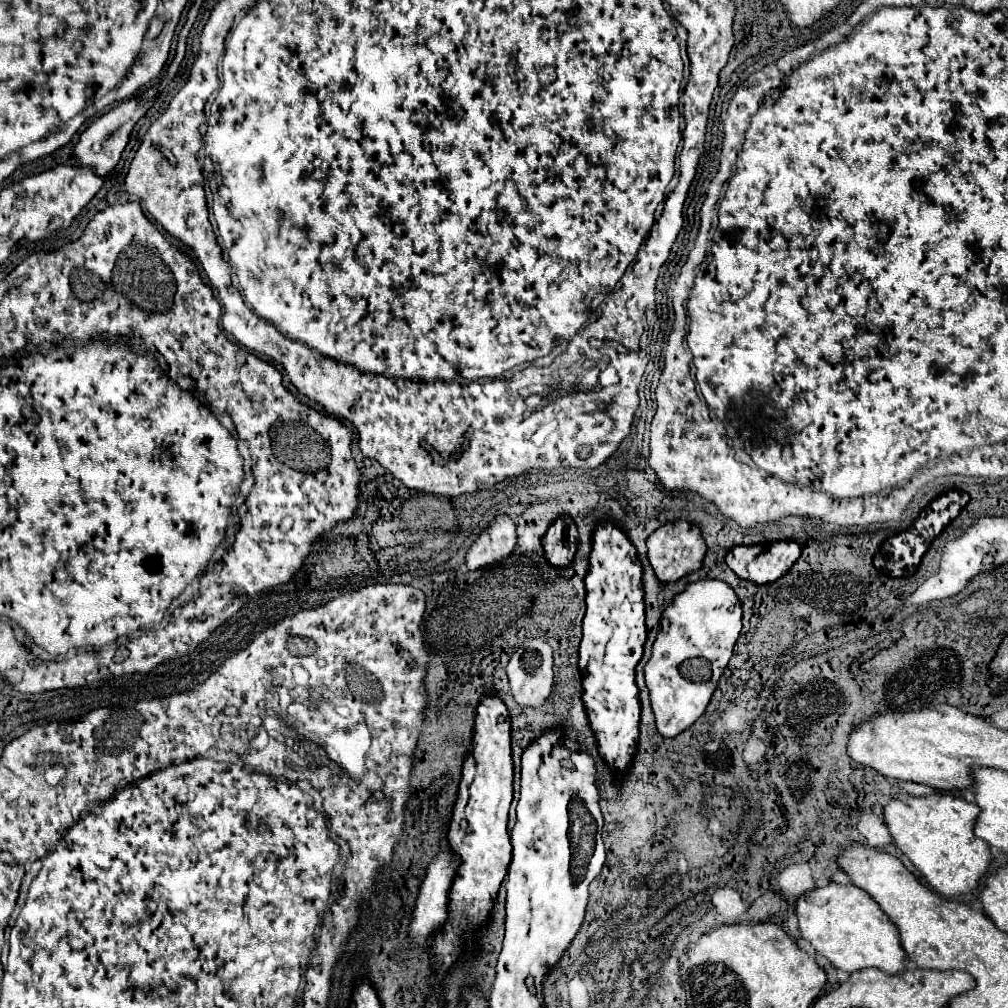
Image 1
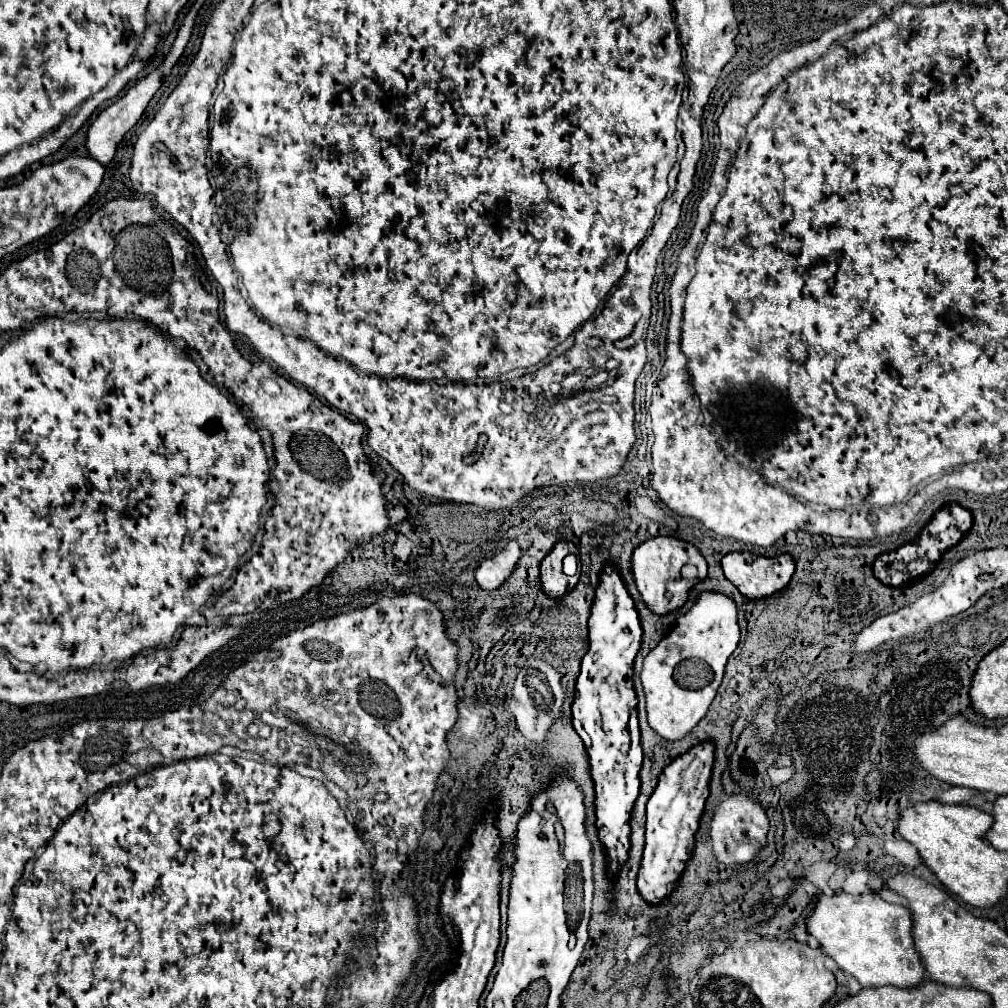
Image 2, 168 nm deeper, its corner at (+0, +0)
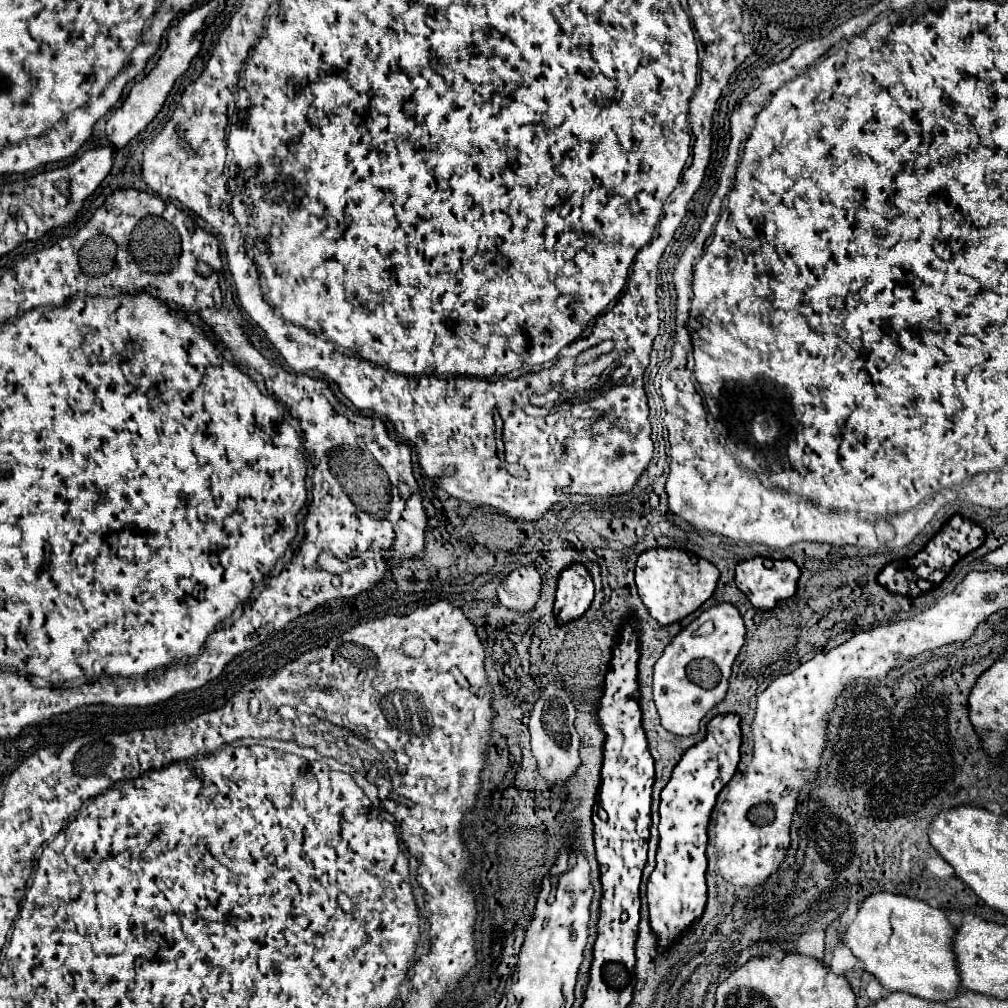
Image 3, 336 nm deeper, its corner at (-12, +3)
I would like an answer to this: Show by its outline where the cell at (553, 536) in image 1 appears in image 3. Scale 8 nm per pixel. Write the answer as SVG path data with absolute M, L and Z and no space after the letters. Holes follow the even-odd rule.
M573 564L567 570L563 570L563 574L559 576L555 598L557 624L567 624L583 616L589 610L593 596L595 596L593 580L585 566Z

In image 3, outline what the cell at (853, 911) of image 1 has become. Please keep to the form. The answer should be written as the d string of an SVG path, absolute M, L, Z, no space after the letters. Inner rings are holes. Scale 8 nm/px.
M877 892L865 898L843 942L887 990L909 992L933 1002L947 1002L959 994L961 984L953 954L955 932L945 910L933 908L923 900Z

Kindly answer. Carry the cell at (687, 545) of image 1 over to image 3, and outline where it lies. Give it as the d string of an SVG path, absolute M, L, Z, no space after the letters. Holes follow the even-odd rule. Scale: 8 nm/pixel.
M653 548L645 550L635 566L635 582L639 588L639 596L647 606L651 618L655 618L661 626L679 622L681 618L695 612L705 600L711 598L719 580L719 570L710 562L695 558L677 548Z

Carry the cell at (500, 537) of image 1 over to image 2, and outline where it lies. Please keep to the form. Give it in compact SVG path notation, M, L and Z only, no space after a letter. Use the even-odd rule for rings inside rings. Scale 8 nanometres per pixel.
M509 541L505 545L503 551L499 551L491 561L483 561L479 563L479 567L475 569L475 581L481 589L497 589L499 585L503 585L503 581L511 575L515 563L521 557L521 549L517 545L517 541Z

